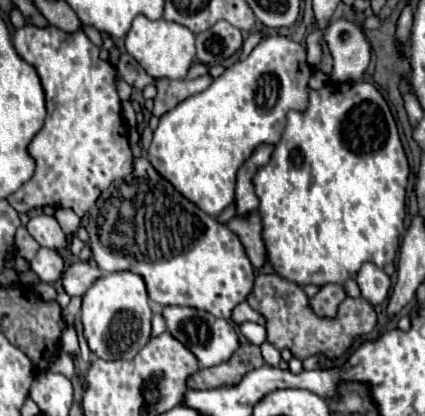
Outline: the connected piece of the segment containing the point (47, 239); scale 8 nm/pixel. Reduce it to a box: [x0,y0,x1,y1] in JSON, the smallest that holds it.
[28,215,68,251]

